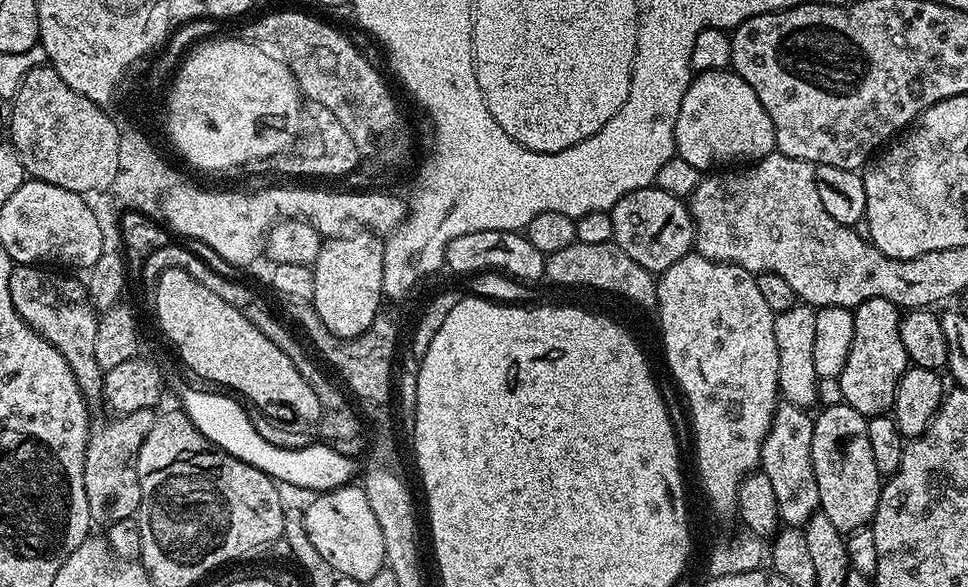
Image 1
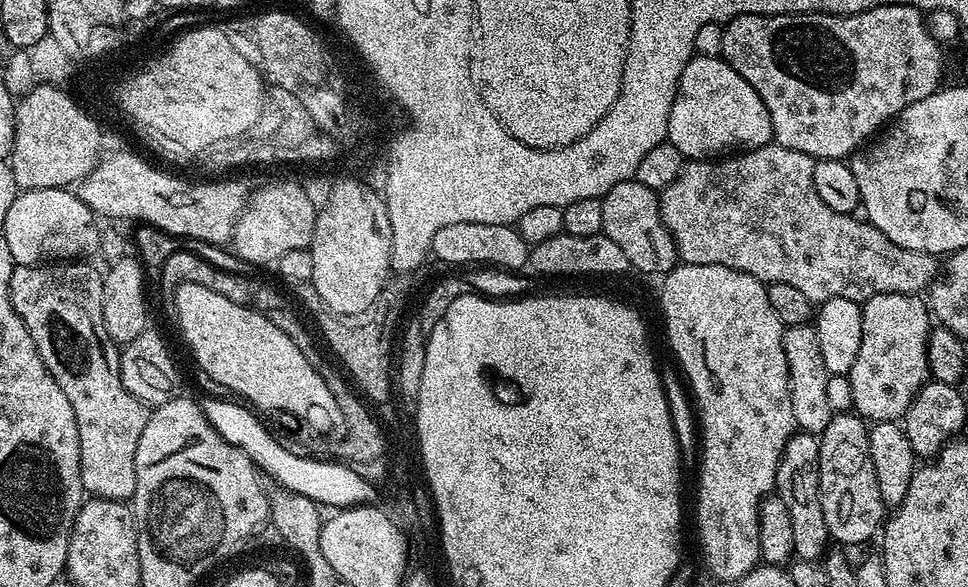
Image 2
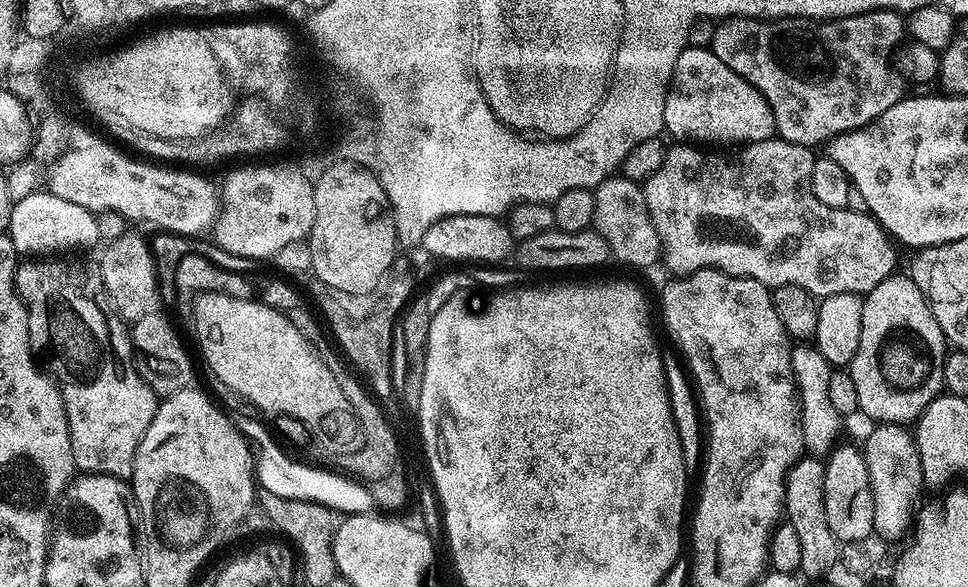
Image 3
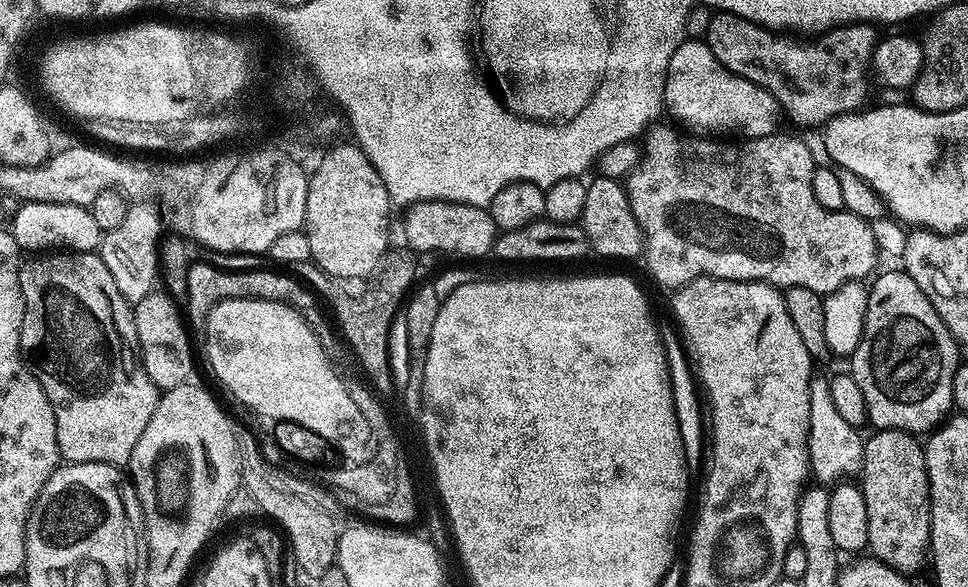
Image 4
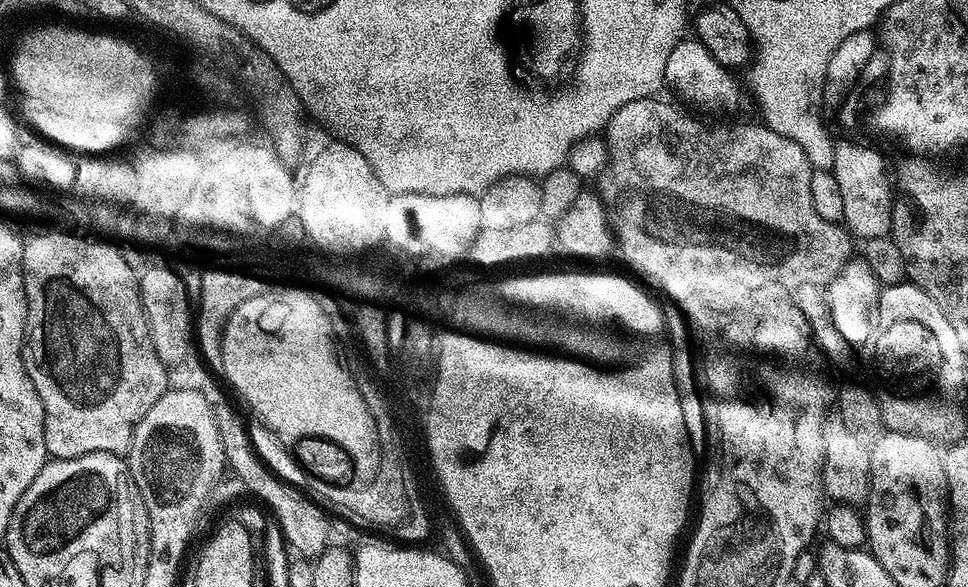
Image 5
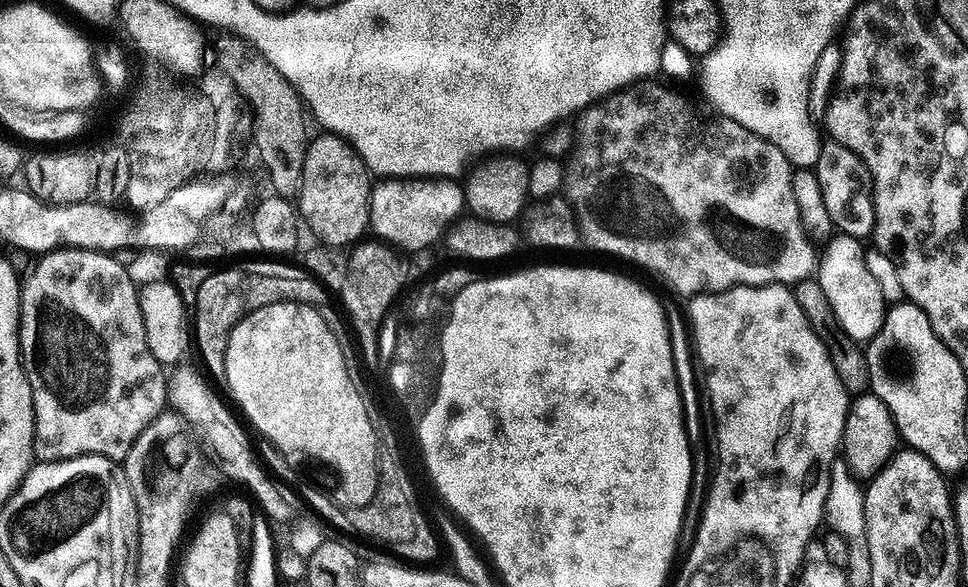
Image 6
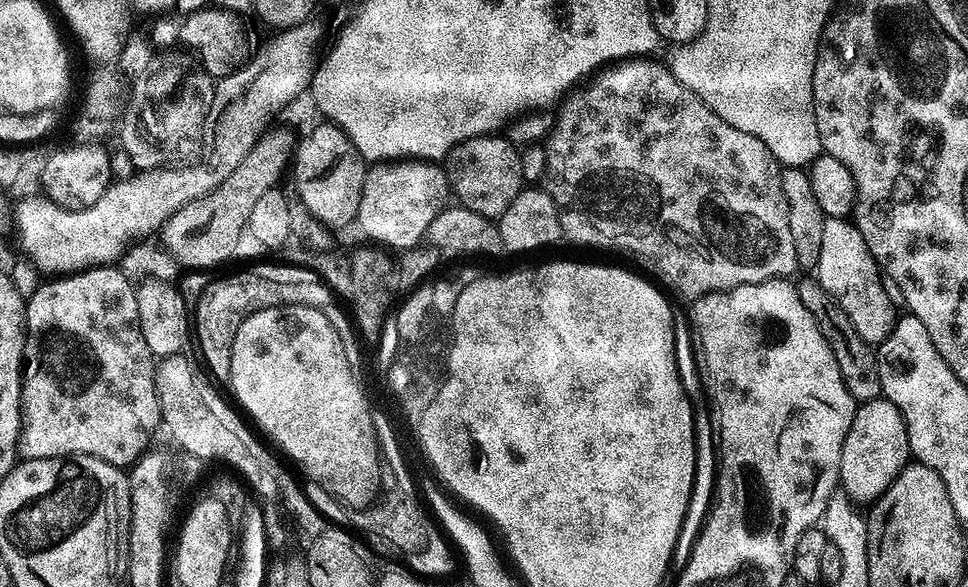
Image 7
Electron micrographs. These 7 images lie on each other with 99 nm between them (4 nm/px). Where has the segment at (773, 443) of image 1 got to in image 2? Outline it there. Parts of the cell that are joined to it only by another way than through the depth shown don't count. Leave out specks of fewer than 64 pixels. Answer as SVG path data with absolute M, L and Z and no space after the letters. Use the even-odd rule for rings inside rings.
M793 432L782 450L782 458L778 462L775 495L786 502L786 510L790 513L790 526L794 529L794 556L797 561L819 561L825 555L830 544L826 518L822 514L822 498L820 497L820 442L813 433Z

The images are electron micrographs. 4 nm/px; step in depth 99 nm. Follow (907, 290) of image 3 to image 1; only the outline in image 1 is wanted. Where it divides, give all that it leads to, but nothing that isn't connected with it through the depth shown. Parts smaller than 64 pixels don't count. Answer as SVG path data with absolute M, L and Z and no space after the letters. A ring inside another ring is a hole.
M870 298L853 311L854 342L850 342L850 354L838 379L844 403L858 410L858 414L869 418L885 415L892 407L902 374L910 366L900 333L901 315L901 309L886 298Z

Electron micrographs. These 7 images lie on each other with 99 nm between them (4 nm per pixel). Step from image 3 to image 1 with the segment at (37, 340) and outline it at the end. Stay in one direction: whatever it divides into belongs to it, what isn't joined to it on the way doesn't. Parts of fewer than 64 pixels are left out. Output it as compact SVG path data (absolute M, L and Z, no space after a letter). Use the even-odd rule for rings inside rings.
M30 264L13 267L11 274L8 275L8 289L10 290L10 298L14 302L14 310L18 310L18 314L23 320L39 336L46 338L46 342L50 342L50 346L54 346L54 350L58 350L58 354L62 354L62 358L66 358L70 370L74 370L74 378L78 382L84 397L92 402L99 401L104 390L105 373L94 356L98 312L88 296L87 287L81 281L79 284L72 276L59 276L58 273L47 272L44 268L47 267ZM153 409L134 410L133 413L117 415L105 424L93 423L88 429L86 446L86 502L90 506L93 521L110 526L118 520L131 520L140 510L140 487L136 463L146 434L154 426L158 416Z

